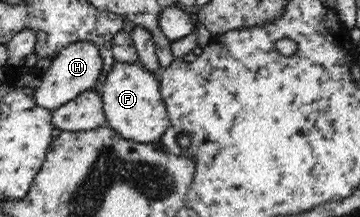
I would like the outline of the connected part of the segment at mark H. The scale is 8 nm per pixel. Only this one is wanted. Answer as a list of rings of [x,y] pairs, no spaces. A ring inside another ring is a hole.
[[[76,41],[70,44],[58,56],[53,58],[52,65],[40,77],[36,88],[36,101],[41,108],[54,111],[62,104],[74,100],[78,93],[94,89],[103,74],[104,58],[98,44],[92,41]]]

